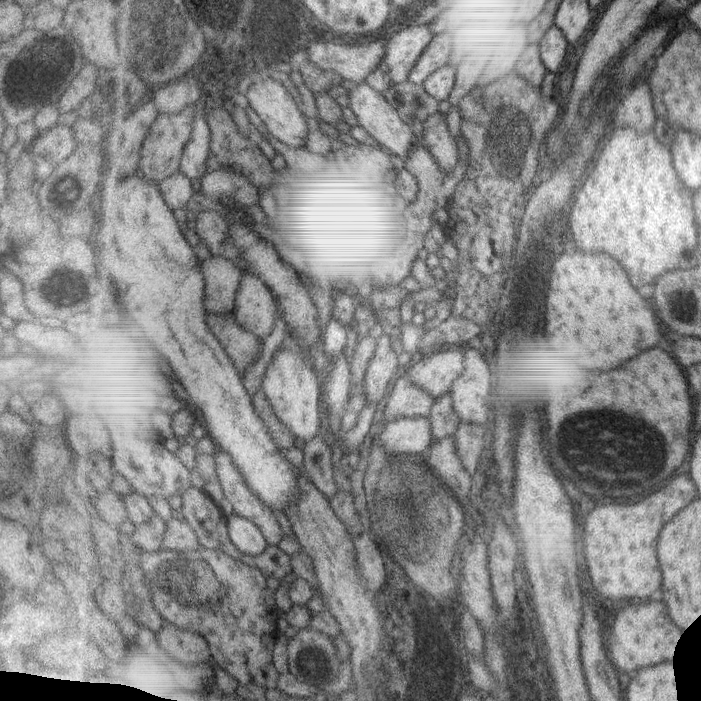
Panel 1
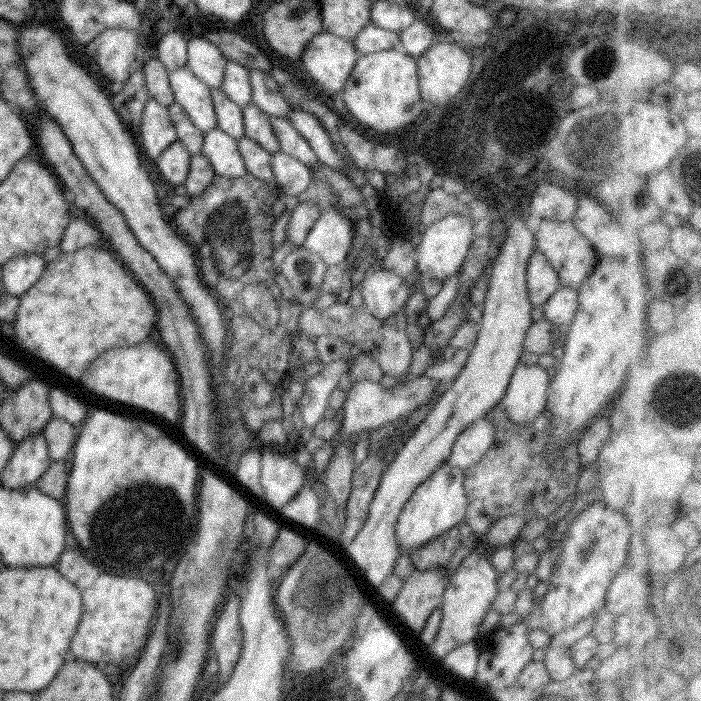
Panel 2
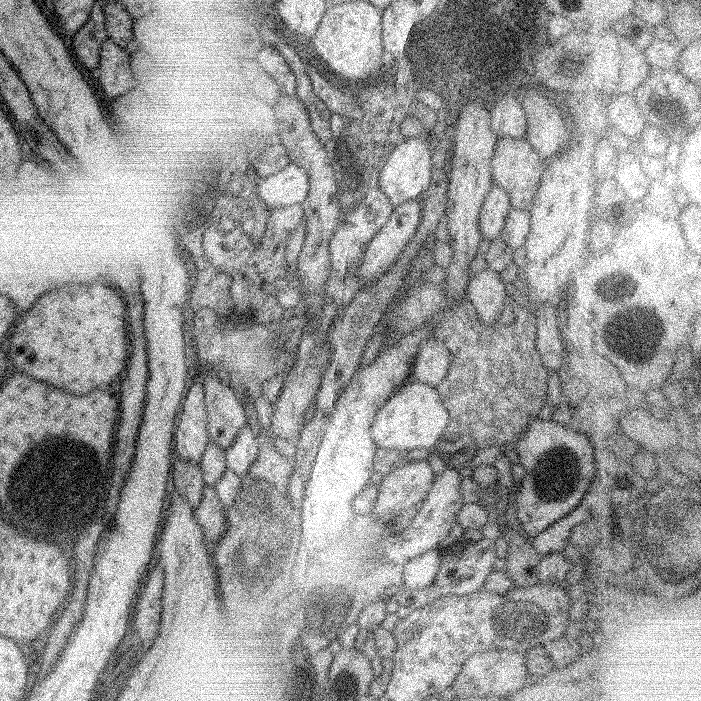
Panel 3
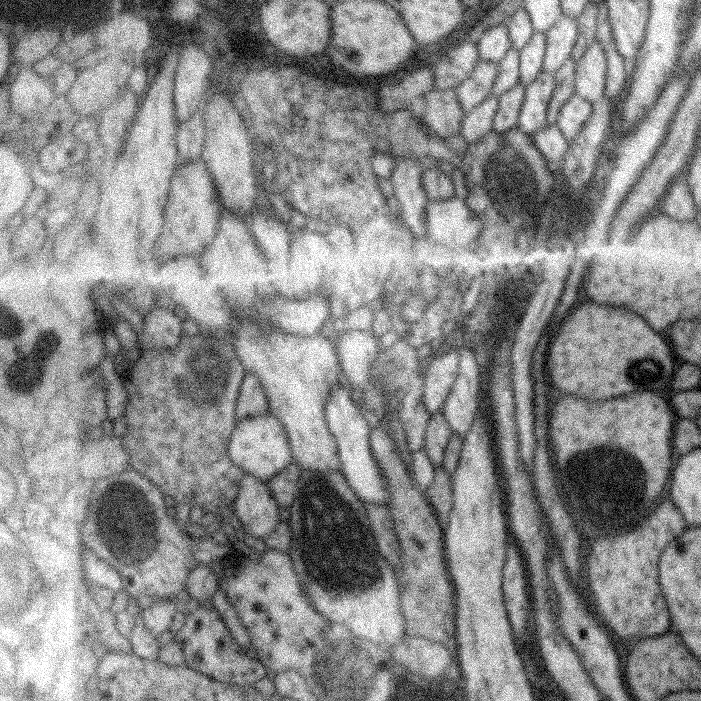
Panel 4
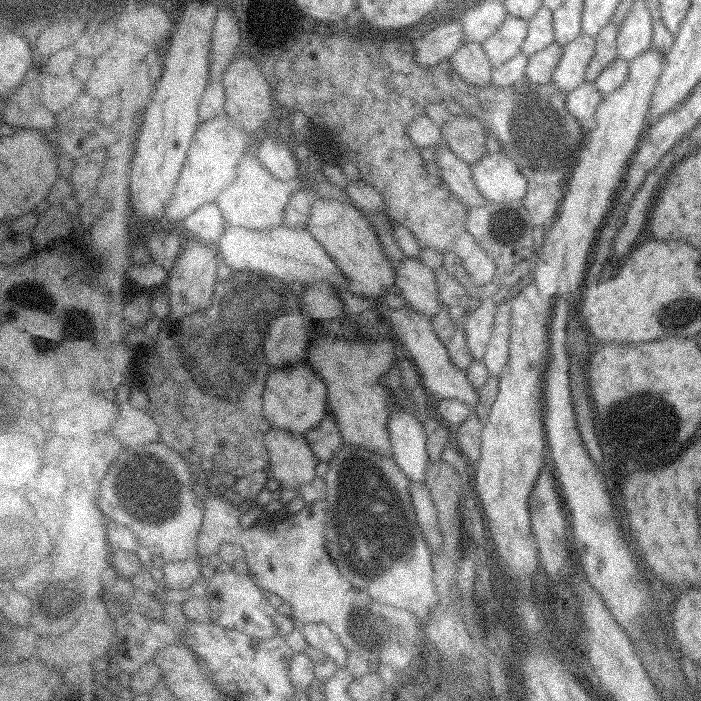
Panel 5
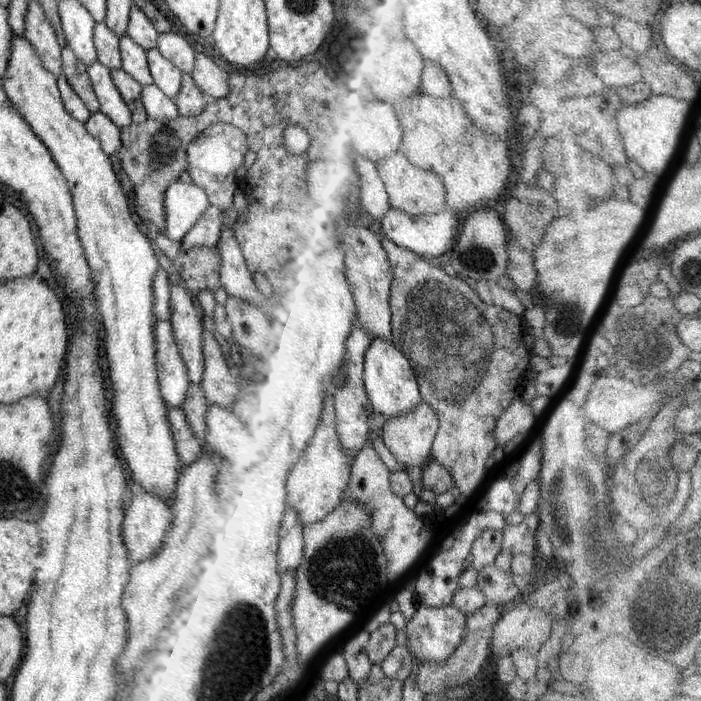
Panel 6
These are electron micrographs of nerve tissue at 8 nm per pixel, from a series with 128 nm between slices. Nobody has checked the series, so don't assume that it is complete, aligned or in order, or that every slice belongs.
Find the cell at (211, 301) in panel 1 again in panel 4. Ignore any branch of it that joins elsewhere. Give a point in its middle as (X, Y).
(160, 330)

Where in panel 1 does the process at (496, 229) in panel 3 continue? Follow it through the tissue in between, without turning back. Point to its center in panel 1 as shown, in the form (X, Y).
(193, 163)

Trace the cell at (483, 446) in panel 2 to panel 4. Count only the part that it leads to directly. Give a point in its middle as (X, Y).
(251, 402)

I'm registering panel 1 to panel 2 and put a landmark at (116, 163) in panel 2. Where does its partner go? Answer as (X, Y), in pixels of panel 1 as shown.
(616, 32)

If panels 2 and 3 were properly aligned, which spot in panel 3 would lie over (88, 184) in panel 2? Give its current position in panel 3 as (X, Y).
(49, 127)

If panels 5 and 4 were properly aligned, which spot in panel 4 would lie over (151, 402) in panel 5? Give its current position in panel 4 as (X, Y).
(134, 433)

